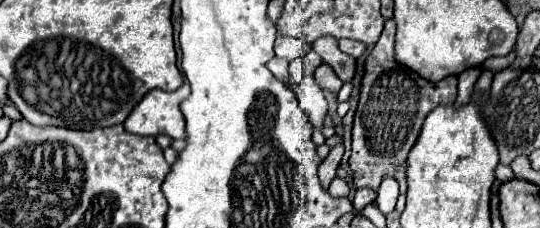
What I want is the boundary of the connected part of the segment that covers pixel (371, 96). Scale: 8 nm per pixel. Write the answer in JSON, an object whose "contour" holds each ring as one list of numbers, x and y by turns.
{"contour":[[387,20,381,38,365,58,365,74,361,78,359,106,353,122,353,150,349,158,349,166,353,170,353,184,367,186,373,190,379,188,381,178,385,174,395,176,399,186,407,190,407,154,415,144,415,138,419,138,423,118,427,118,427,114,435,106,443,106,443,102,455,102,457,98,457,76,449,76,437,84,419,78,419,74,395,62,393,42,395,22]]}

